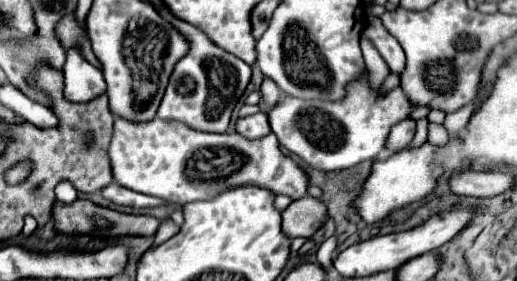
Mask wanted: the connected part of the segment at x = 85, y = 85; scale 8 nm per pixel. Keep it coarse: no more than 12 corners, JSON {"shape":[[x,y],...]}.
{"shape":[[79,46],[67,50],[65,98],[89,102],[105,92],[101,70]]}

